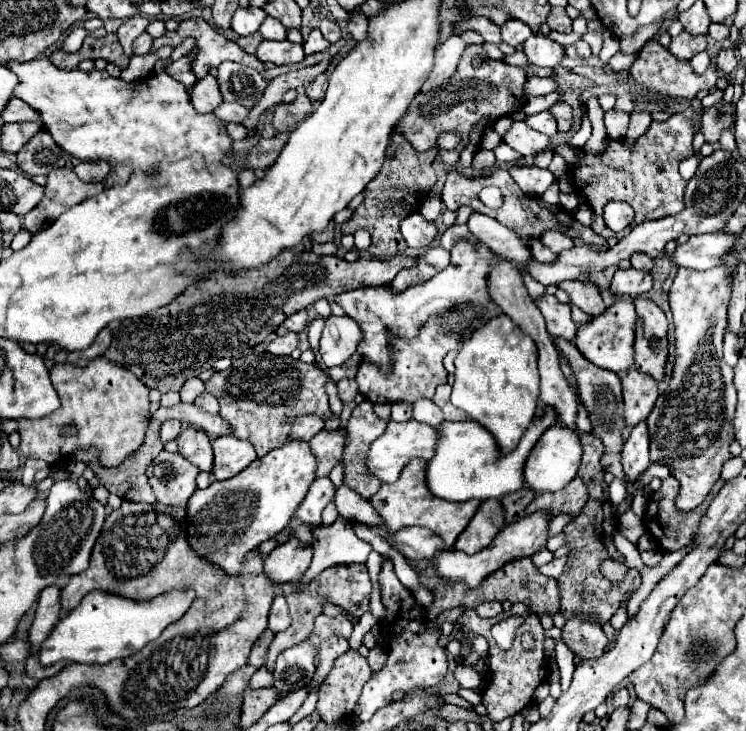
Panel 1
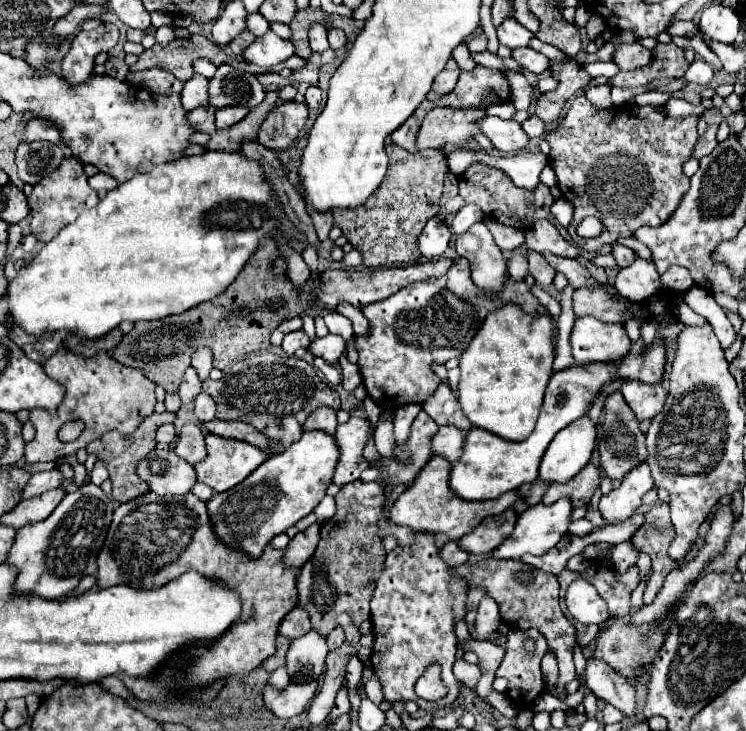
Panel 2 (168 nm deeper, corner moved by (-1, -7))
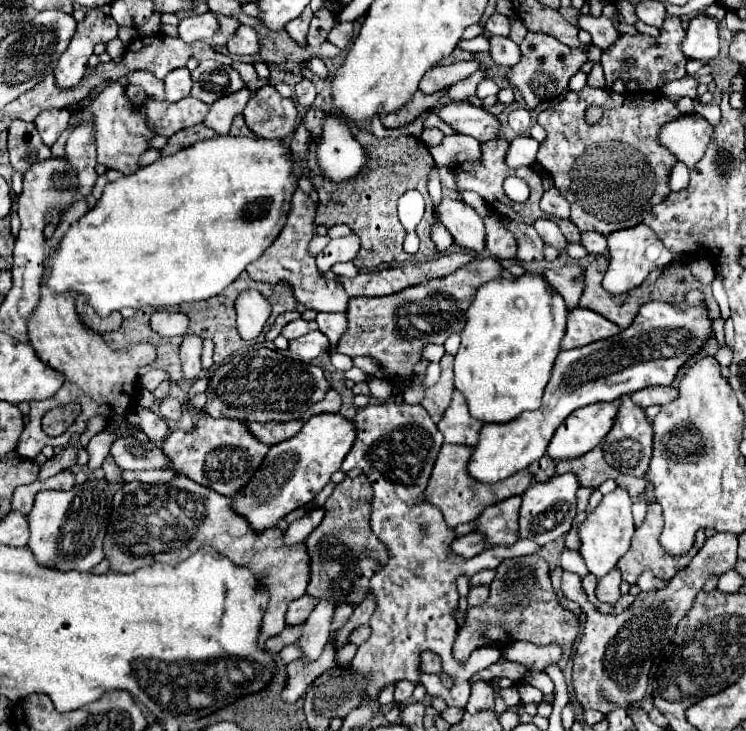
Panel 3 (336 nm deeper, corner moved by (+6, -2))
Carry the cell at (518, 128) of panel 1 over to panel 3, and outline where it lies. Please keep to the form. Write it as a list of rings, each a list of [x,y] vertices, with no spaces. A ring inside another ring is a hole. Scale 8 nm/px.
[[[449,102],[441,106],[437,114],[441,120],[451,124],[457,132],[465,136],[473,136],[479,142],[493,140],[501,134],[499,118],[469,102]]]

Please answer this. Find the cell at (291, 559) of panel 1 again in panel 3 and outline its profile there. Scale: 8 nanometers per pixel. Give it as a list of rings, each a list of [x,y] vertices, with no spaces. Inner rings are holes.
[[[315,508],[311,512],[307,512],[303,518],[295,520],[293,524],[289,524],[289,528],[285,532],[285,546],[293,546],[293,544],[305,542],[305,538],[321,524],[323,514],[325,514],[323,508]]]

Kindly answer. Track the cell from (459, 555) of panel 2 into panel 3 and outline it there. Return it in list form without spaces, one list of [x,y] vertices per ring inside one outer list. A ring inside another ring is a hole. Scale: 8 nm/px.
[[[471,532],[471,534],[465,534],[461,538],[455,538],[451,542],[451,550],[463,558],[473,558],[477,556],[481,550],[485,548],[485,542],[483,542],[483,536],[477,534],[477,532]]]

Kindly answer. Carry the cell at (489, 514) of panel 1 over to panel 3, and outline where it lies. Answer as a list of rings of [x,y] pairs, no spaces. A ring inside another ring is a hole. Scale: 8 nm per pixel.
[[[513,496],[483,510],[475,520],[475,532],[485,534],[489,546],[509,546],[517,542],[517,514],[521,498]]]

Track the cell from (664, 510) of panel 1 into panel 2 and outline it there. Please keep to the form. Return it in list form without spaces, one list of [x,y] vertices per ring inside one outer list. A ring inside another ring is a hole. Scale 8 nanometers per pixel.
[[[664,504],[662,507],[654,507],[654,509],[648,513],[648,523],[646,523],[646,525],[644,525],[640,531],[636,531],[636,535],[632,537],[632,545],[636,547],[636,551],[638,551],[638,553],[646,553],[646,555],[650,555],[650,559],[652,561],[653,573],[648,581],[646,581],[646,591],[644,591],[644,605],[648,605],[648,603],[652,603],[652,601],[656,599],[656,595],[658,595],[658,589],[661,589],[663,586],[666,575],[668,575],[670,571],[674,571],[676,567],[682,567],[682,565],[697,555],[705,543],[705,537],[709,527],[710,520],[706,519],[706,523],[702,523],[702,525],[700,525],[698,539],[696,539],[696,543],[692,545],[688,555],[683,560],[676,563],[676,561],[672,561],[672,559],[668,557],[668,547],[670,546],[670,542],[675,537],[674,528],[669,515],[669,505]]]

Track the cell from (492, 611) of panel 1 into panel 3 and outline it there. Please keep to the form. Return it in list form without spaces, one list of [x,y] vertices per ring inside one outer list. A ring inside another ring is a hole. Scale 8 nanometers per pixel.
[[[473,586],[469,590],[467,602],[469,606],[481,606],[483,602],[487,602],[487,598],[489,598],[489,586]]]

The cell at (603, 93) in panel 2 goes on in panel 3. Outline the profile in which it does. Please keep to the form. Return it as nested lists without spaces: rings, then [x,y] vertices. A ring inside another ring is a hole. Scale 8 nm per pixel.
[[[600,63],[595,64],[593,70],[587,74],[587,86],[591,86],[591,88],[605,88],[607,86]]]

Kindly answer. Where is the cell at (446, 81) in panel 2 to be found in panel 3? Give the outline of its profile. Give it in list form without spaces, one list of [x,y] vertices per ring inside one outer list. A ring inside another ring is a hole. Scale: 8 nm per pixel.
[[[475,60],[471,62],[453,62],[449,66],[433,66],[425,78],[419,82],[419,90],[425,92],[425,94],[433,94],[437,90],[443,90],[443,88],[449,88],[453,84],[457,84],[459,80],[471,76],[475,70],[481,70],[479,64]]]

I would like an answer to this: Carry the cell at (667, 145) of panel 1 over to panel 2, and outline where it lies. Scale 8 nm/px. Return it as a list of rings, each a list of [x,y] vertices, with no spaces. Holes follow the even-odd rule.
[[[584,95],[576,97],[568,113],[544,135],[544,139],[550,143],[548,157],[552,169],[556,171],[562,197],[574,205],[574,217],[568,225],[572,241],[586,251],[596,251],[602,243],[614,243],[620,237],[632,237],[634,231],[644,225],[662,225],[676,211],[680,199],[690,187],[690,179],[682,173],[682,165],[690,159],[698,141],[696,125],[696,115],[674,119],[666,115],[664,107],[640,107],[634,103],[624,103],[620,107],[596,109]],[[588,215],[598,217],[604,225],[602,235],[596,239],[584,239],[576,235],[576,225]]]

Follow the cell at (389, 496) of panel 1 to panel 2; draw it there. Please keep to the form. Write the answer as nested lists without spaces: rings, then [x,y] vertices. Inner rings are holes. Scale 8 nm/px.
[[[440,455],[432,457],[428,465],[422,469],[422,473],[418,475],[418,479],[414,481],[412,489],[404,491],[396,499],[390,511],[390,521],[396,525],[420,529],[420,531],[444,533],[448,535],[448,539],[458,541],[462,535],[470,533],[482,519],[500,515],[502,511],[512,507],[512,503],[518,499],[518,491],[508,491],[508,495],[502,495],[500,499],[494,499],[492,503],[464,503],[464,499],[456,499],[452,495],[452,489],[448,487],[450,471],[452,471],[452,463],[448,463],[448,459],[440,459]]]

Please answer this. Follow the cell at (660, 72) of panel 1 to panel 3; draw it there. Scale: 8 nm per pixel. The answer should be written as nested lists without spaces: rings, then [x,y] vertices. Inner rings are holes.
[[[579,16],[579,28],[587,30],[593,36],[593,44],[599,46],[603,52],[609,50],[619,40],[619,30],[613,26],[613,22],[605,16],[593,18],[593,16]]]

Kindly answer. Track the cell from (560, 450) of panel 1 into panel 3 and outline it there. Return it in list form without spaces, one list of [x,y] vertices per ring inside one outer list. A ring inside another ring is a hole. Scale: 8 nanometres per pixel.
[[[601,402],[569,414],[569,418],[555,430],[547,446],[547,456],[561,462],[579,458],[593,450],[613,426],[617,406],[619,402]]]

